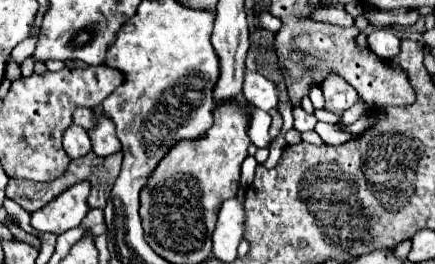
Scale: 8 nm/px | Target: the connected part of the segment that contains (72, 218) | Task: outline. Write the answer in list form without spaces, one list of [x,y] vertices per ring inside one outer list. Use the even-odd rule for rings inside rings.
[[[89,181],[71,185],[53,201],[31,213],[31,225],[39,231],[51,231],[51,233],[63,233],[67,229],[77,227],[85,217],[85,213],[89,211],[87,203],[89,191],[91,191]]]

